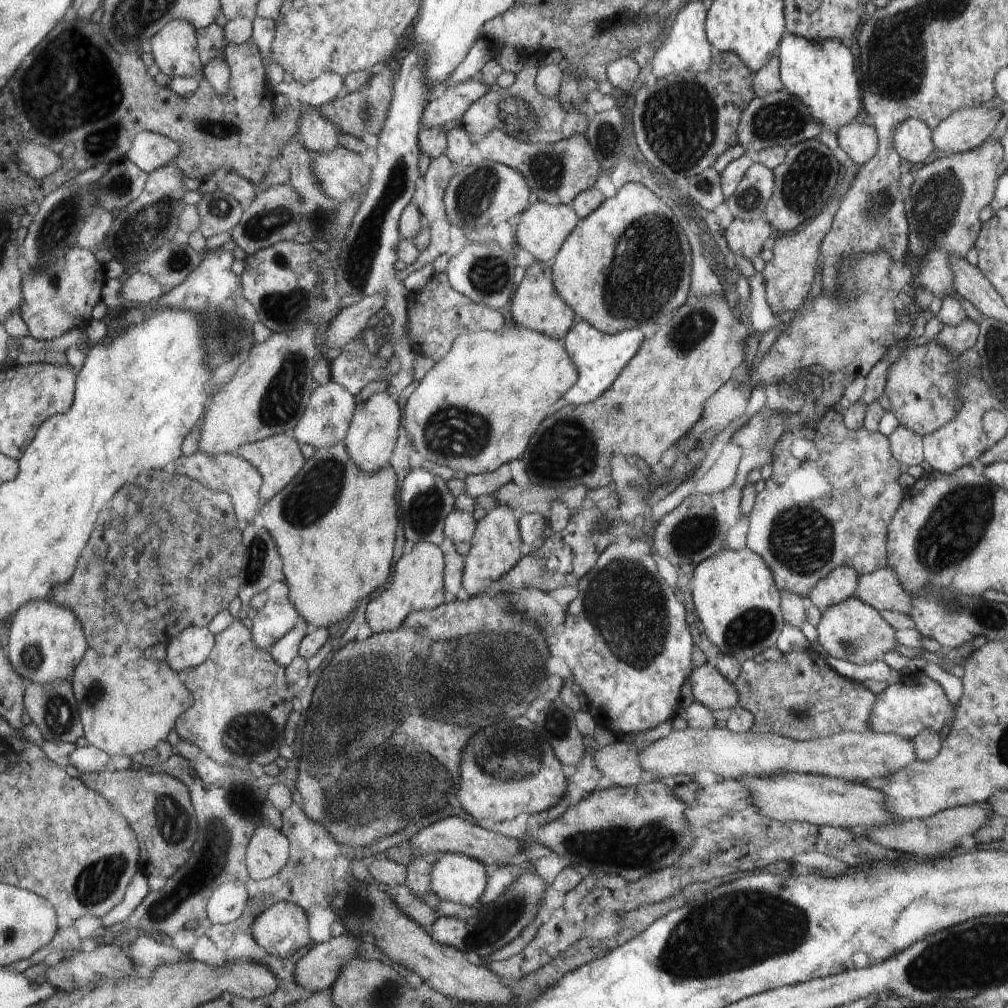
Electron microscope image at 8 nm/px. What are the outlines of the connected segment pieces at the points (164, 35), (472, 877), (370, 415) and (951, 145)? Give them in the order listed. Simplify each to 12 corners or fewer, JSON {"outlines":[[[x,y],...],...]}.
{"outlines":[[[168,21],[151,38],[164,74],[196,76],[204,63],[196,29]],[[460,853],[432,864],[442,900],[474,906],[485,894],[484,864]],[[388,394],[357,404],[344,443],[370,477],[391,466],[400,408]],[[964,107],[932,131],[936,149],[972,151],[994,132],[996,107]]]}

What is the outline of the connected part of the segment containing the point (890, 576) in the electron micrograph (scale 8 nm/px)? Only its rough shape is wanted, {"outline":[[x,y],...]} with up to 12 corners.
{"outline":[[889,566],[860,576],[853,596],[909,615],[911,596]]}

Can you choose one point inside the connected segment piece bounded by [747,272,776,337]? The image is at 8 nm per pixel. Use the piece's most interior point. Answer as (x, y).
(761, 315)

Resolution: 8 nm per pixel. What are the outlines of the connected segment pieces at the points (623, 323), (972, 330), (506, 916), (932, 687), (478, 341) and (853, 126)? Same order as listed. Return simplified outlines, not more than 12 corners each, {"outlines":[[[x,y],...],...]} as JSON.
{"outlines":[[[626,183],[557,252],[558,296],[613,335],[690,290],[672,210]],[[944,325],[935,338],[953,355],[974,348],[979,326]],[[519,876],[472,919],[436,917],[432,940],[488,957],[537,916],[548,885]],[[913,671],[876,695],[871,731],[912,742],[952,726],[957,704]],[[514,323],[466,331],[411,393],[428,462],[467,475],[525,454],[578,378]],[[874,127],[839,128],[839,146],[861,167],[877,155]]]}

